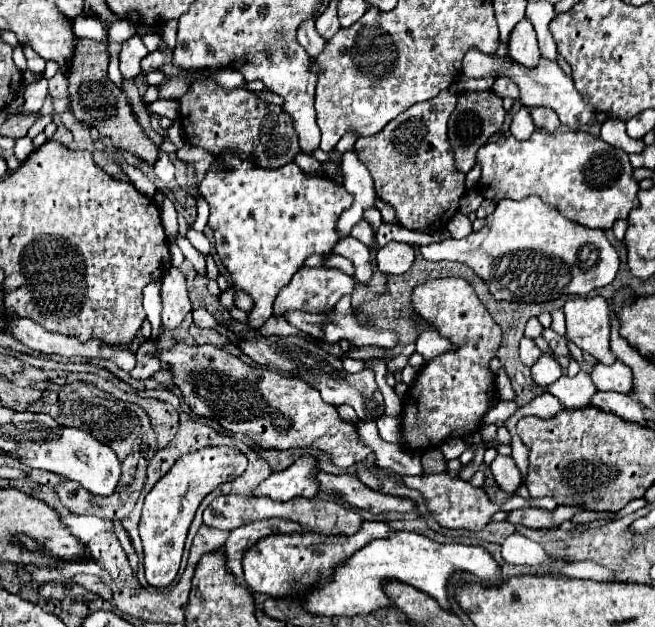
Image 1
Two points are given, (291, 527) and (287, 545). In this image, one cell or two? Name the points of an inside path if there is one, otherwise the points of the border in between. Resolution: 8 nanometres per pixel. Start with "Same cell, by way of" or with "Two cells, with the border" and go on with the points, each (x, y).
Two cells, with the border (245, 585), (242, 560), (244, 559), (244, 554), (255, 543), (272, 534), (294, 535), (305, 534), (306, 532)

